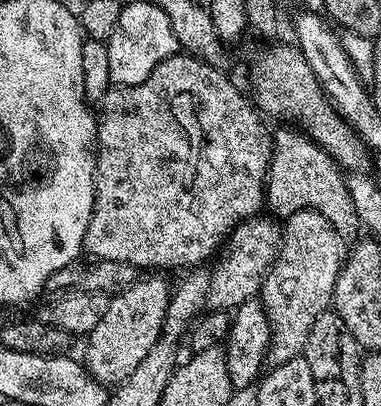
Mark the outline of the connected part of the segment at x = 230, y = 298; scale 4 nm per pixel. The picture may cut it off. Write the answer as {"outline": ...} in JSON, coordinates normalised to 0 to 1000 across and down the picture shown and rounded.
{"outline":[[[675,527],[659,542],[630,544],[609,564],[593,608],[575,623],[577,643],[551,660],[543,734],[549,761],[617,764],[625,754],[635,754],[635,744],[680,732],[682,707],[693,702],[693,680],[724,643],[740,589],[738,554],[722,539],[690,542],[688,534],[690,530]]]}

